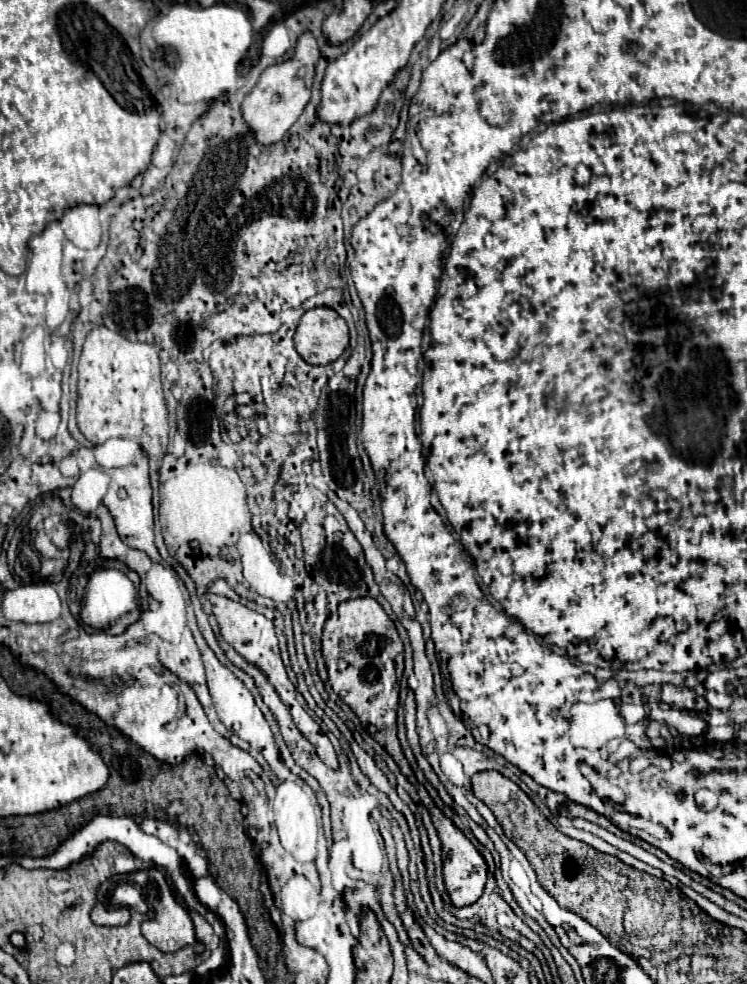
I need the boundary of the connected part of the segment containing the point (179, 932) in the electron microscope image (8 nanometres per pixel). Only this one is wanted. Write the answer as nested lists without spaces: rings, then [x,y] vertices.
[[[157,867],[129,873],[129,875],[127,875],[127,881],[141,887],[141,895],[145,897],[147,905],[153,909],[153,917],[149,917],[149,919],[145,919],[145,921],[141,923],[143,937],[145,937],[151,945],[155,945],[157,949],[161,949],[161,951],[165,951],[165,953],[173,953],[173,951],[179,951],[179,949],[185,947],[185,945],[197,943],[197,939],[195,939],[195,929],[193,929],[193,921],[191,921],[191,915],[189,915],[187,907],[177,901],[177,897],[175,897],[175,893],[171,891],[171,887],[169,887],[165,875],[163,875]]]

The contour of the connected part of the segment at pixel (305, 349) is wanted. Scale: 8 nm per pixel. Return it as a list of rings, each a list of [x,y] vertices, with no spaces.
[[[331,307],[309,309],[295,331],[295,349],[311,365],[335,361],[349,345],[345,319]]]

